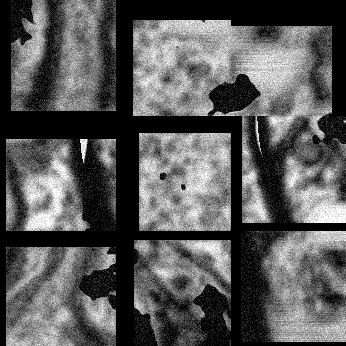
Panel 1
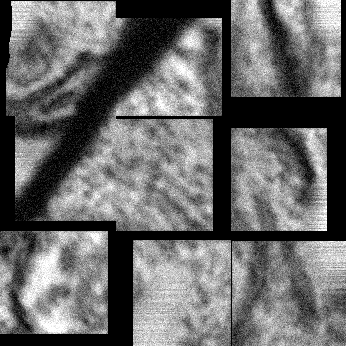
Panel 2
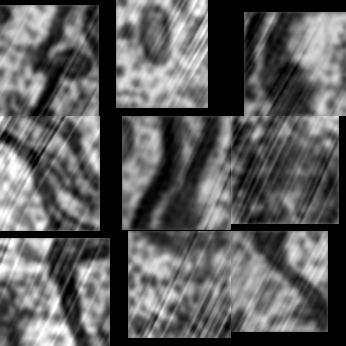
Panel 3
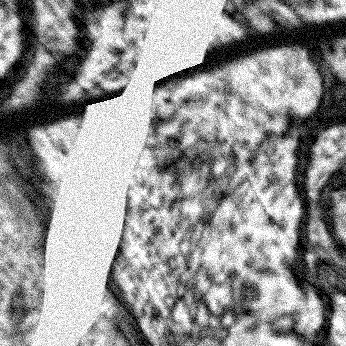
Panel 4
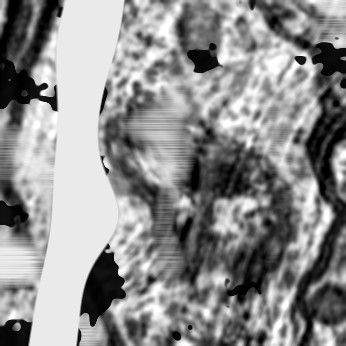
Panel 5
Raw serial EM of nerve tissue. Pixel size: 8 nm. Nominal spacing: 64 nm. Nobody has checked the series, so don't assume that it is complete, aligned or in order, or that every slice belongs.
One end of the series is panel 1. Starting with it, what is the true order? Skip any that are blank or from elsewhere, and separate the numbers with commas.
1, 2, 4, 3, 5

